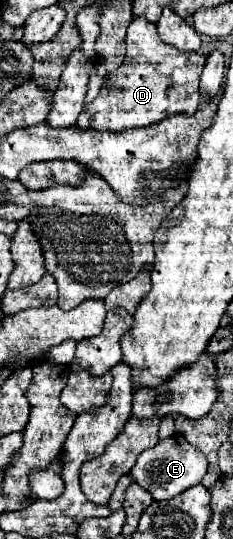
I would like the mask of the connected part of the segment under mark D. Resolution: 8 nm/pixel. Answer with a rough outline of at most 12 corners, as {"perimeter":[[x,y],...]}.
{"perimeter":[[135,18],[125,62],[73,126],[123,132],[193,114],[205,56]]}

